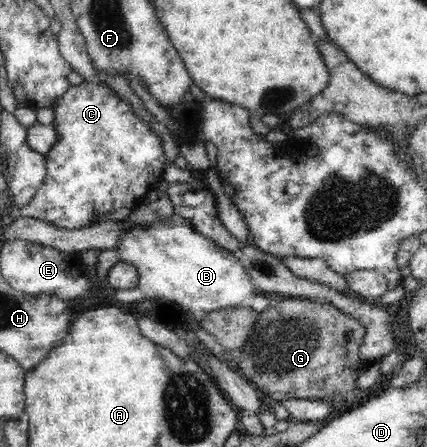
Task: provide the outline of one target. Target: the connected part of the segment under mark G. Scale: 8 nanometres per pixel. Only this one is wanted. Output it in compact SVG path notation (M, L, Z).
M276 297L264 312L259 314L249 337L241 347L241 360L238 372L243 379L249 380L272 400L302 398L312 400L342 402L351 406L362 394L356 389L359 378L360 362L357 358L357 347L364 338L365 328L360 321L350 318L329 303L320 301L299 300L292 297Z

